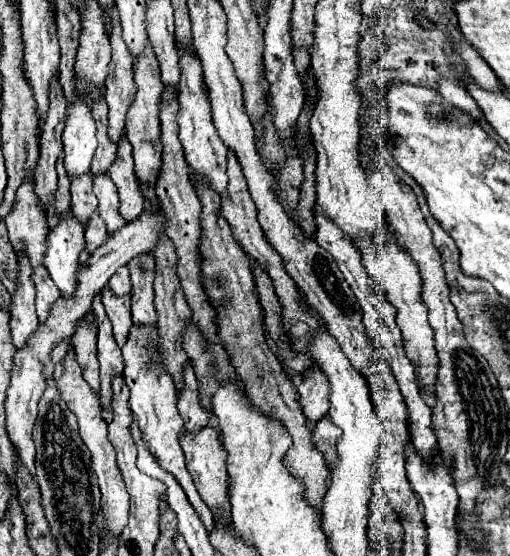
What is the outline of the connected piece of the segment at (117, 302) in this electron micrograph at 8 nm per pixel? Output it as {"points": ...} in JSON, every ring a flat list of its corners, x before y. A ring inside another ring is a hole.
{"points":[[103,288,103,306,105,312,113,324,113,334,117,340,117,346,121,348,127,342,129,328,131,328,131,296,113,296,109,288]]}

